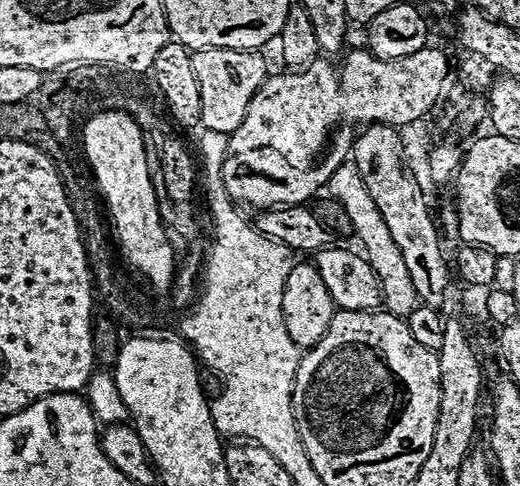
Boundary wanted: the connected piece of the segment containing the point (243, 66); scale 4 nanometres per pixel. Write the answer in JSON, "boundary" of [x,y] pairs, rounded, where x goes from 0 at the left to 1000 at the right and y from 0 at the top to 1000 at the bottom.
{"boundary":[[[387,99],[367,107],[367,136],[383,187],[383,243],[388,261],[435,276],[463,255],[487,193],[513,163],[517,142],[490,103],[463,99]]]}

